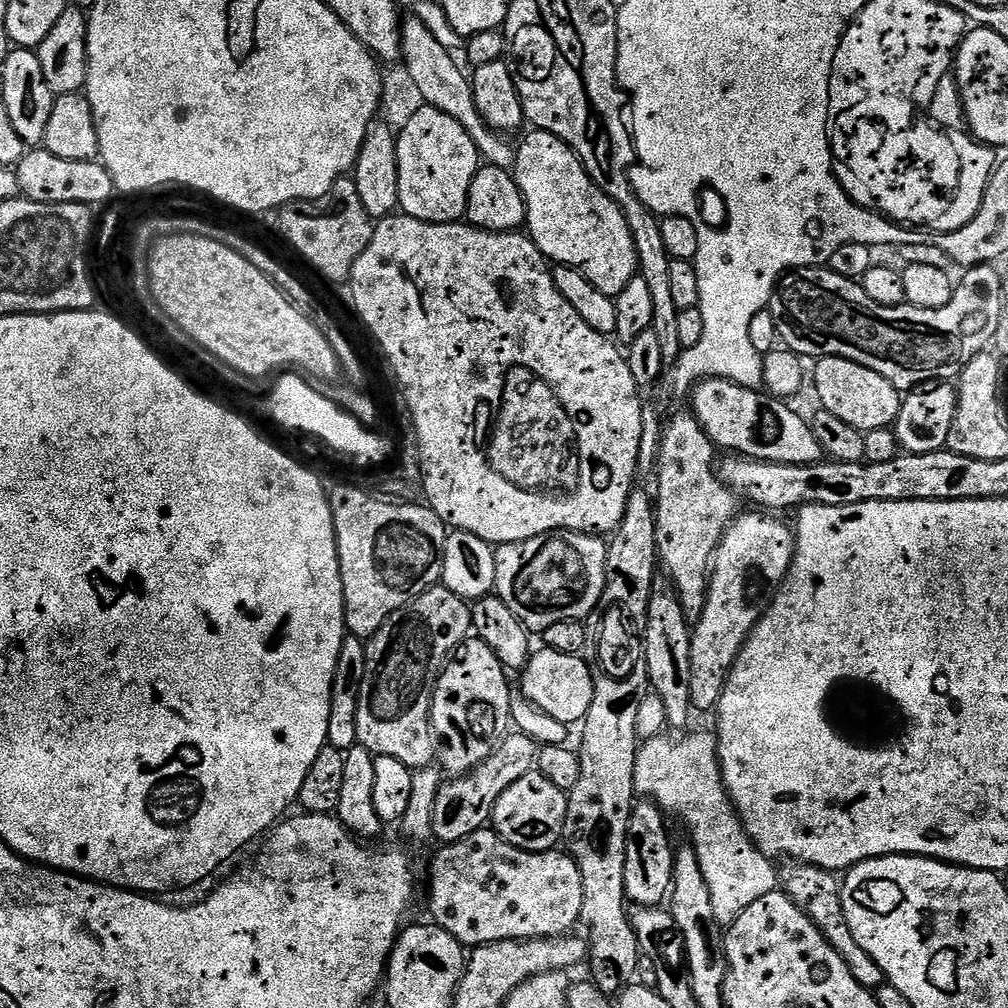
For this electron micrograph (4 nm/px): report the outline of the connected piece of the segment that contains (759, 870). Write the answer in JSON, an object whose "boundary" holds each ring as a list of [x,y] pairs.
{"boundary":[[[708,730],[708,732],[692,732],[689,736],[670,734],[672,736],[656,736],[653,740],[648,740],[639,745],[636,754],[636,769],[634,770],[634,782],[636,783],[636,791],[641,797],[647,798],[652,803],[657,804],[665,813],[671,814],[673,812],[676,816],[681,816],[684,819],[684,824],[688,827],[688,832],[692,835],[690,839],[691,848],[696,851],[698,865],[702,870],[702,875],[706,880],[706,885],[709,886],[710,899],[714,908],[714,916],[721,926],[733,924],[736,919],[742,914],[742,910],[746,910],[746,906],[754,906],[754,902],[758,902],[758,898],[766,898],[766,894],[777,891],[778,888],[778,868],[776,868],[769,857],[763,856],[756,848],[756,844],[748,837],[748,831],[744,829],[744,823],[740,821],[740,814],[736,810],[736,805],[733,804],[730,797],[728,797],[728,788],[724,784],[724,773],[720,771],[720,749],[715,731]]]}

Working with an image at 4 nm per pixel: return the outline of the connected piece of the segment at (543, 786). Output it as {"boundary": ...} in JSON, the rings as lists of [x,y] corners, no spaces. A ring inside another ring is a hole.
{"boundary":[[[533,770],[518,778],[518,782],[514,782],[514,786],[510,786],[510,790],[498,798],[490,824],[502,839],[524,851],[550,852],[559,845],[556,844],[559,840],[561,843],[565,839],[567,809],[566,793],[554,786],[554,782],[550,782],[550,778],[546,778],[539,770]]]}

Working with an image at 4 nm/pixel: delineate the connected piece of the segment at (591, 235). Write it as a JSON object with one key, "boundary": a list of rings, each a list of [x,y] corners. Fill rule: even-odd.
{"boundary":[[[532,130],[529,133],[528,138],[518,144],[514,161],[516,184],[522,190],[524,204],[528,208],[527,235],[531,236],[538,250],[553,265],[579,268],[591,284],[602,290],[602,294],[615,298],[619,292],[626,290],[638,272],[635,242],[623,210],[592,181],[591,174],[584,168],[580,157],[568,144],[549,132]]]}

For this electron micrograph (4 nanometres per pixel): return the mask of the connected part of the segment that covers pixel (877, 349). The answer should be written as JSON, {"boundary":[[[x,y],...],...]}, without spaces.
{"boundary":[[[981,264],[979,268],[967,269],[959,277],[958,283],[955,285],[950,302],[946,302],[946,306],[942,306],[938,310],[922,310],[918,306],[907,302],[898,306],[882,306],[878,302],[874,302],[874,298],[870,298],[870,294],[866,294],[863,283],[851,280],[850,278],[842,278],[842,274],[834,274],[831,268],[821,266],[818,268],[797,268],[785,275],[778,285],[778,300],[784,303],[784,313],[778,316],[778,336],[781,341],[784,340],[789,349],[801,358],[819,358],[821,356],[841,356],[847,360],[858,362],[862,366],[866,366],[870,370],[874,370],[878,374],[882,374],[882,378],[886,378],[897,388],[897,390],[912,390],[917,386],[928,386],[933,382],[952,382],[959,377],[969,362],[971,362],[979,352],[985,351],[989,347],[995,336],[1000,332],[1000,319],[1006,310],[1004,304],[1004,284],[1000,281],[1000,276],[995,272],[992,264]]]}

